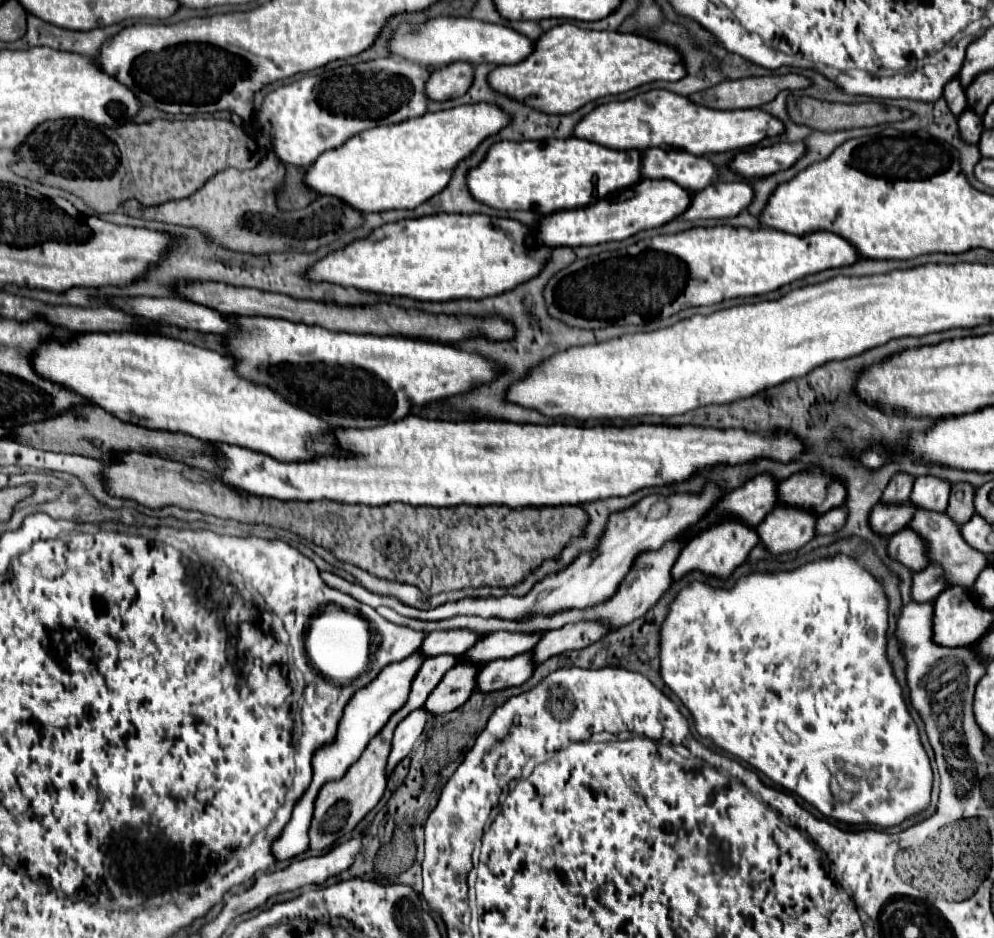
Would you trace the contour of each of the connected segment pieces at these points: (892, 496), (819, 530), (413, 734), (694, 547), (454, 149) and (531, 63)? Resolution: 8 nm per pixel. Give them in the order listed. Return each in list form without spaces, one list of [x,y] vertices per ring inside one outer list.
[[[898,473],[896,477],[892,477],[890,485],[882,493],[880,503],[884,503],[884,505],[902,505],[902,503],[906,503],[908,497],[910,497],[910,491],[912,491],[912,483],[914,483],[914,479],[910,475]]]
[[[844,507],[832,509],[824,513],[824,517],[816,519],[816,535],[832,535],[844,525]]]
[[[416,709],[412,711],[394,731],[394,739],[392,739],[392,749],[388,755],[388,763],[386,763],[386,775],[390,775],[394,771],[394,767],[412,751],[416,739],[422,735],[422,729],[428,721],[428,713],[424,713],[424,709]]]
[[[724,521],[722,525],[714,525],[714,529],[706,529],[704,533],[698,533],[696,537],[692,537],[692,541],[688,541],[682,547],[678,559],[672,567],[672,579],[680,581],[690,571],[702,571],[708,577],[728,579],[734,573],[734,569],[746,561],[746,557],[754,545],[758,545],[756,531],[748,529],[744,523]]]
[[[470,103],[460,105],[448,111],[426,113],[416,119],[406,119],[398,125],[374,127],[370,131],[362,131],[356,137],[348,139],[342,149],[332,149],[318,157],[314,165],[308,167],[306,185],[320,195],[336,195],[354,209],[362,213],[378,213],[388,209],[414,209],[420,203],[428,201],[436,193],[440,193],[452,179],[456,165],[470,157],[476,147],[490,135],[496,135],[510,123],[510,113],[500,109],[494,103]]]
[[[564,23],[546,31],[538,39],[536,49],[532,51],[530,57],[526,57],[526,61],[496,67],[490,73],[488,83],[492,85],[492,89],[508,93],[518,101],[528,101],[528,105],[540,105],[540,109],[548,109],[548,113],[574,113],[576,109],[584,107],[594,99],[606,95],[618,95],[652,81],[680,81],[682,77],[686,77],[686,65],[678,49],[674,49],[672,45],[658,43],[634,33],[592,31],[592,29],[580,29],[574,23]]]

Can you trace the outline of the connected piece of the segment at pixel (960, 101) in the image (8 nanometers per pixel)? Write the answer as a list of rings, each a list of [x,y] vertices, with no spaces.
[[[954,77],[946,87],[944,87],[944,99],[948,101],[948,107],[952,109],[952,113],[956,113],[956,117],[968,107],[966,103],[966,91],[960,85],[960,77]]]

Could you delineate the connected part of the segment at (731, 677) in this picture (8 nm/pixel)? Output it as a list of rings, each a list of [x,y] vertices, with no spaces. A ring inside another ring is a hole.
[[[836,555],[832,559],[818,559],[808,565],[798,567],[790,573],[752,573],[748,577],[738,579],[732,589],[712,589],[704,583],[690,583],[684,587],[676,601],[670,605],[670,613],[662,625],[660,635],[660,673],[666,685],[682,699],[682,703],[690,709],[696,729],[702,737],[712,739],[720,749],[744,759],[754,769],[762,771],[774,783],[782,785],[788,791],[798,793],[804,801],[814,805],[822,815],[832,817],[836,821],[852,823],[852,825],[878,825],[878,827],[894,827],[916,815],[930,803],[932,791],[932,769],[926,751],[922,749],[918,727],[908,715],[906,701],[902,697],[902,689],[894,679],[892,667],[886,659],[886,629],[888,629],[888,601],[884,597],[882,585],[860,567],[854,559],[846,555]]]

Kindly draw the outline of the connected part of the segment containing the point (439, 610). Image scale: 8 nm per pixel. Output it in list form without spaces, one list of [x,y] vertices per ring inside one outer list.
[[[708,489],[708,493],[704,493],[704,497],[680,497],[680,495],[672,495],[672,497],[662,497],[662,495],[648,495],[640,501],[640,505],[620,511],[620,513],[612,513],[606,533],[600,541],[600,547],[592,553],[582,553],[574,563],[570,563],[564,571],[548,575],[544,581],[536,583],[534,589],[526,595],[526,597],[500,597],[500,599],[464,599],[464,601],[456,601],[456,603],[448,603],[448,605],[440,605],[436,609],[430,611],[422,611],[422,609],[412,609],[408,605],[400,605],[400,601],[392,601],[392,597],[380,597],[376,593],[370,593],[368,589],[364,589],[362,585],[350,583],[334,573],[322,571],[322,579],[328,587],[344,591],[348,595],[352,595],[354,599],[358,599],[360,603],[366,603],[370,607],[380,607],[386,605],[390,609],[394,609],[396,613],[404,615],[404,617],[412,617],[412,619],[422,619],[422,621],[442,621],[442,619],[450,619],[456,615],[478,615],[478,617],[496,617],[496,619],[508,619],[508,621],[524,621],[528,617],[534,615],[556,615],[560,611],[566,609],[588,609],[594,605],[600,605],[608,599],[612,599],[620,587],[620,583],[624,581],[624,577],[628,575],[628,571],[632,569],[634,559],[640,553],[646,551],[658,551],[666,541],[670,541],[672,537],[678,537],[682,531],[686,531],[686,527],[694,525],[696,521],[700,521],[700,517],[704,517],[704,513],[722,497],[724,493],[716,493],[716,489]]]

